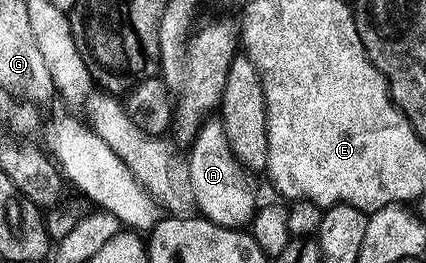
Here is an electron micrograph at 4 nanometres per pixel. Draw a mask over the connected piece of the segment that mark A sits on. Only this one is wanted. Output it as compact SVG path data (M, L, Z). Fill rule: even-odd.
M209 119L203 124L197 137L189 145L186 160L198 214L231 230L241 229L250 224L259 200L257 201L255 189L249 181L248 172L243 170L240 163L233 157L233 151L229 147L229 141L226 140L220 120Z

